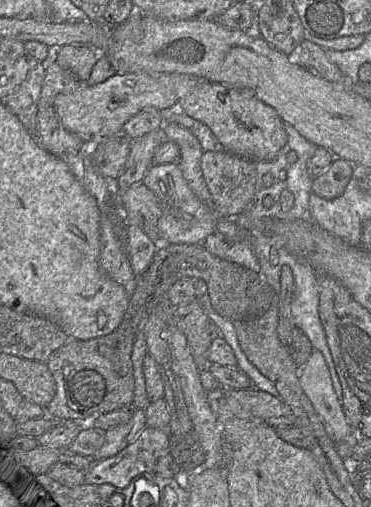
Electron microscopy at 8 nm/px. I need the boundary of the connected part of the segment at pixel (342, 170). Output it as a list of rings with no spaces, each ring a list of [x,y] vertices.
[[[335,157],[328,169],[313,178],[312,192],[326,200],[341,196],[353,177],[352,168],[350,162]]]

